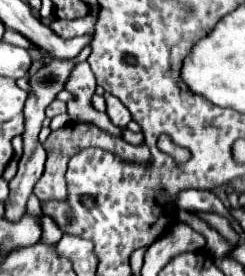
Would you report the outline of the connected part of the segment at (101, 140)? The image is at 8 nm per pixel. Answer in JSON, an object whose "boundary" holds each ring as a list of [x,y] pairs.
{"boundary":[[[68,122],[64,128],[52,132],[48,136],[48,140],[44,142],[44,148],[46,148],[47,159],[45,162],[44,174],[42,178],[38,180],[34,187],[34,194],[41,200],[64,200],[67,197],[67,184],[65,179],[66,162],[82,148],[88,148],[88,146],[98,146],[98,148],[104,148],[104,150],[110,150],[114,154],[118,154],[120,158],[124,160],[132,160],[132,162],[146,162],[148,160],[148,146],[146,144],[140,144],[140,146],[132,146],[128,144],[124,138],[120,136],[110,136],[110,134],[104,134],[104,130],[100,130],[96,124],[92,122]]]}

